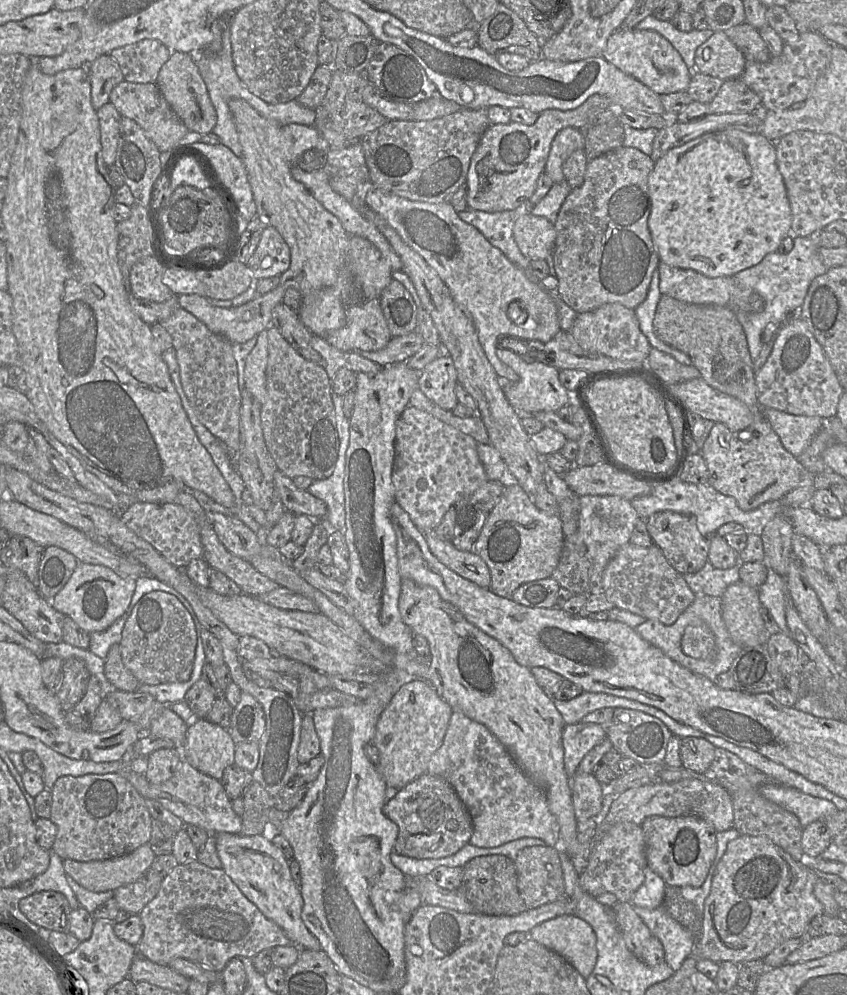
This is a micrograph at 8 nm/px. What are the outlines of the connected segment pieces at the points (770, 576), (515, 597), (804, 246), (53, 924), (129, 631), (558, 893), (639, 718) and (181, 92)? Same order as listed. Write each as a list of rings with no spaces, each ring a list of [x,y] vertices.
[[[767,567],[767,570],[766,581],[757,588],[760,602],[770,612],[781,632],[791,637],[786,622],[786,604],[789,600],[786,580],[770,567]]]
[[[553,578],[540,579],[520,585],[510,599],[530,608],[553,608],[559,589],[559,584]]]
[[[808,236],[808,237],[794,237],[794,245],[793,245],[793,249],[788,253],[788,254],[779,254],[777,251],[776,252],[772,252],[767,254],[762,261],[750,268],[747,268],[743,271],[738,272],[737,274],[735,274],[733,276],[734,282],[735,284],[740,287],[740,288],[745,288],[746,290],[753,290],[755,293],[759,294],[763,300],[764,300],[764,307],[762,308],[762,310],[757,311],[757,312],[746,312],[746,311],[741,311],[741,310],[735,310],[735,316],[738,320],[738,322],[740,323],[740,325],[742,326],[742,329],[745,333],[745,337],[747,340],[747,345],[748,345],[748,351],[751,357],[751,360],[754,361],[758,358],[760,351],[762,349],[763,346],[763,334],[765,332],[765,334],[767,335],[768,333],[777,333],[778,327],[779,325],[784,321],[784,319],[789,316],[790,314],[792,314],[793,312],[798,312],[798,317],[799,317],[799,308],[801,307],[803,300],[807,294],[808,288],[810,283],[812,282],[812,280],[814,278],[816,278],[817,276],[820,276],[824,273],[827,272],[828,268],[823,264],[821,257],[819,255],[819,244],[817,242],[817,236]]]
[[[40,891],[19,901],[20,911],[39,927],[69,932],[71,907],[64,894]]]
[[[152,591],[143,595],[123,627],[119,645],[124,666],[140,684],[186,682],[191,677],[197,645],[195,625],[172,594]]]
[[[526,847],[518,852],[514,863],[518,890],[528,908],[536,908],[565,897],[558,848]]]
[[[615,708],[612,720],[602,726],[605,727],[606,738],[623,757],[632,758],[639,765],[662,764],[672,733],[658,718],[638,710]]]
[[[178,51],[172,52],[169,59],[161,67],[155,84],[189,131],[200,134],[212,132],[217,115],[198,65],[194,60],[194,55]]]

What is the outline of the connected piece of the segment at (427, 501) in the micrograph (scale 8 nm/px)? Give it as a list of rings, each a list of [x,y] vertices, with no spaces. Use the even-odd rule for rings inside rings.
[[[407,406],[398,418],[391,477],[395,502],[409,515],[411,521],[424,535],[434,532],[452,506],[468,499],[488,480],[478,457],[477,444],[473,437],[412,406]]]

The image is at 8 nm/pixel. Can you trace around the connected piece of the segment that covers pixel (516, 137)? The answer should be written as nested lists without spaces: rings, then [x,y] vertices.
[[[594,94],[573,110],[544,110],[532,125],[512,121],[508,124],[491,124],[482,135],[471,158],[466,178],[468,208],[494,213],[521,206],[536,189],[556,134],[566,127],[587,128],[591,115],[611,108],[614,107],[607,97]]]

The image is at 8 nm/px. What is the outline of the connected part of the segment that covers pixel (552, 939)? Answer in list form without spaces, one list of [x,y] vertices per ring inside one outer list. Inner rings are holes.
[[[574,914],[549,919],[530,930],[529,938],[564,957],[584,978],[597,962],[597,938],[589,923]]]

